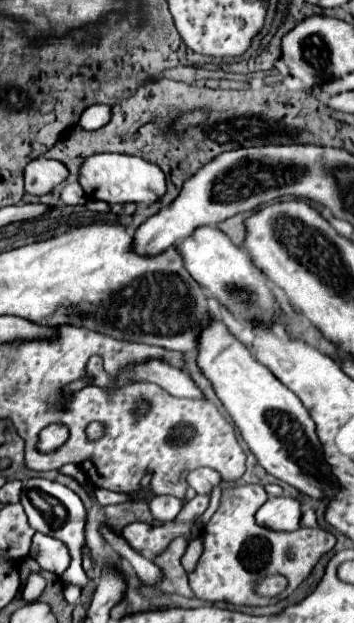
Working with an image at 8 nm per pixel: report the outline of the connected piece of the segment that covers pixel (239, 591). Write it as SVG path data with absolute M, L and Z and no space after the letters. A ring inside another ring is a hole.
M242 485L242 487L226 489L222 493L220 507L206 525L208 531L206 549L198 559L196 569L188 574L189 585L198 599L212 601L212 603L226 601L232 605L258 605L258 607L272 605L276 601L286 599L308 577L312 567L318 563L318 559L324 553L328 553L328 549L332 549L336 537L324 529L300 527L298 531L292 533L274 533L272 529L260 525L234 525L234 523L256 523L254 519L256 511L266 503L266 499L268 495L262 485ZM286 579L288 579L288 587L286 587ZM252 585L254 591L262 597L254 595ZM266 597L274 597L274 599L266 599Z

